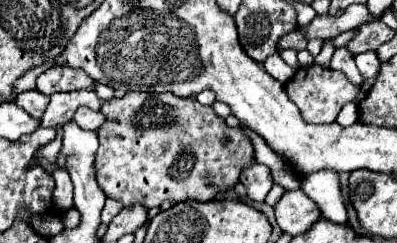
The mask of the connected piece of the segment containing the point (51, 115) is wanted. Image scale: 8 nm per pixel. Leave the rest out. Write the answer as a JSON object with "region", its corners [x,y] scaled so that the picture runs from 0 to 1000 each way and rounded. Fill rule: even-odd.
{"region":[[[179,374],[179,383],[134,383],[123,399],[123,432],[108,465],[108,481],[98,490],[103,523],[144,523],[159,514],[164,498],[174,498],[184,481],[184,465],[194,457],[194,440],[229,440],[229,449],[249,449],[259,424],[254,407],[239,391],[239,374]]]}

